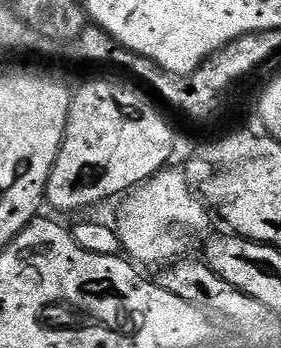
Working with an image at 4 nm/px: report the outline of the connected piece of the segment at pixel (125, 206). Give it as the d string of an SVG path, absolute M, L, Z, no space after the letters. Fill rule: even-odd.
M173 167L162 168L150 180L144 180L137 185L120 201L122 204L117 212L115 229L121 240L124 255L138 265L164 266L182 259L188 253L185 251L189 248L189 239L192 238L193 232L201 232L209 224L210 209L198 193L198 197L193 193L188 178Z

